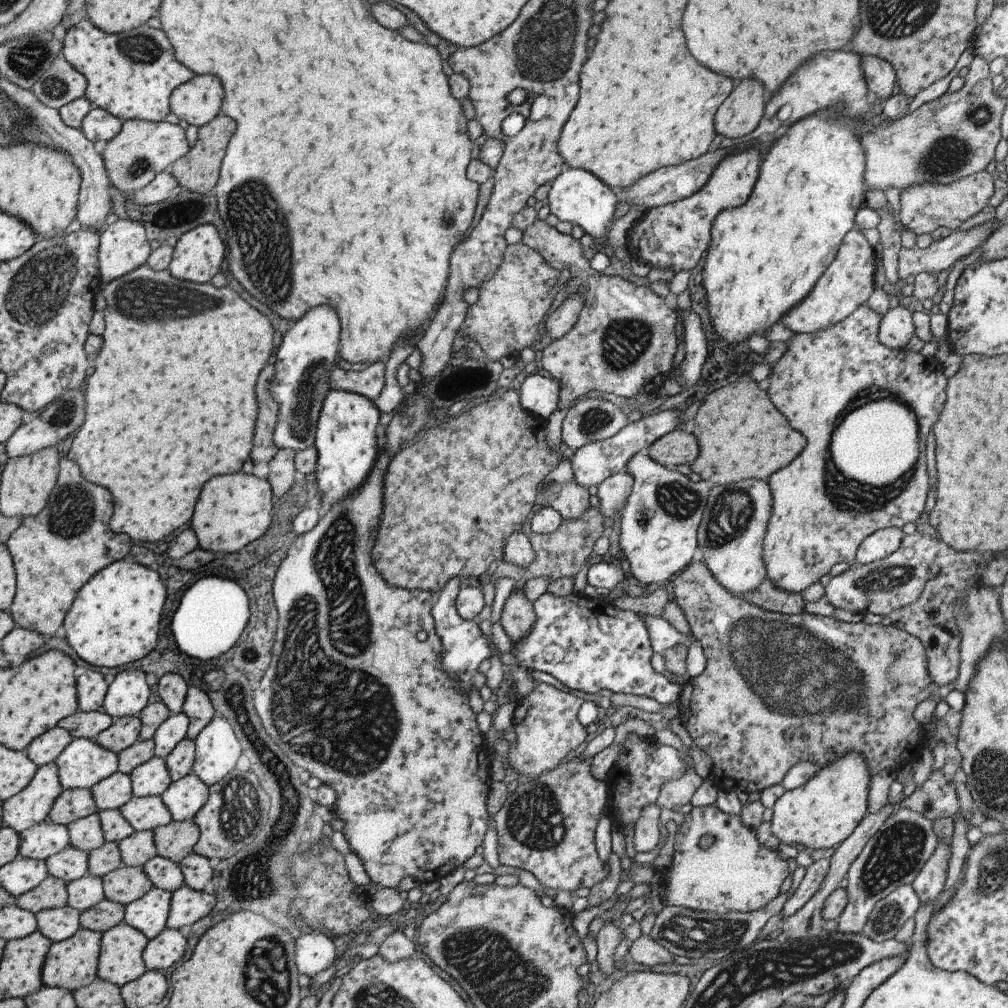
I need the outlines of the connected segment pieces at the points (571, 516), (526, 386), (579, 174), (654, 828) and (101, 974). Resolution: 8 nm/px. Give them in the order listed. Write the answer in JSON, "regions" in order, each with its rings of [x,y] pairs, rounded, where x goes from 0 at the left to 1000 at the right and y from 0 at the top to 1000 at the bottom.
{"regions":[[[[557,455],[535,480],[532,500],[549,504],[557,516],[570,516],[584,504],[582,485],[570,480],[565,457]]],[[[528,368],[515,383],[515,403],[530,413],[543,417],[553,404],[555,381],[549,375]]],[[[576,167],[561,168],[547,181],[545,192],[540,199],[545,206],[545,211],[549,212],[555,219],[560,219],[567,224],[573,223],[579,230],[579,238],[582,247],[586,250],[590,246],[598,247],[602,240],[588,243],[590,237],[598,236],[600,229],[604,228],[604,223],[610,215],[610,204],[613,201],[612,190],[604,188],[598,181],[594,181],[586,171],[580,171]]],[[[642,798],[636,802],[636,808],[628,819],[627,837],[630,845],[644,845],[652,838],[654,833],[653,811],[655,802],[652,798]]],[[[123,914],[100,926],[95,969],[120,979],[141,968],[145,961],[140,946],[146,935],[140,925]]]]}

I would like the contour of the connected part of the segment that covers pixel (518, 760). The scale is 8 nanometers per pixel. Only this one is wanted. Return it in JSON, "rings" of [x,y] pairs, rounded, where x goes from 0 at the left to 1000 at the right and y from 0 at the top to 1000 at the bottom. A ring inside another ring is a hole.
{"rings":[[[531,677],[527,687],[512,696],[507,714],[511,736],[505,739],[503,754],[505,762],[511,764],[515,770],[533,770],[541,764],[548,764],[582,730],[580,720],[574,718],[572,706],[576,692],[570,688],[553,685],[549,681]]]}

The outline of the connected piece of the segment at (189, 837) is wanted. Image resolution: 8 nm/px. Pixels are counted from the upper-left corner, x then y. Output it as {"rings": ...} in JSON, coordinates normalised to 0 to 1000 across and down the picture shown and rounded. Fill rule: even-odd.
{"rings":[[[188,813],[170,814],[152,824],[155,849],[178,856],[190,846],[197,831],[197,821]]]}

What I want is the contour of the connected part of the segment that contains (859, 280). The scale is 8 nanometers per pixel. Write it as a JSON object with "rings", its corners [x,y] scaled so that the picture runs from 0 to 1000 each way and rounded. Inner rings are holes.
{"rings":[[[842,228],[836,234],[832,248],[824,262],[809,283],[807,288],[793,300],[789,302],[781,312],[775,313],[775,321],[787,330],[807,331],[809,327],[816,327],[822,321],[834,319],[836,315],[844,313],[848,306],[859,301],[863,292],[867,288],[865,281],[866,266],[868,263],[868,250],[857,234],[850,228]]]}

